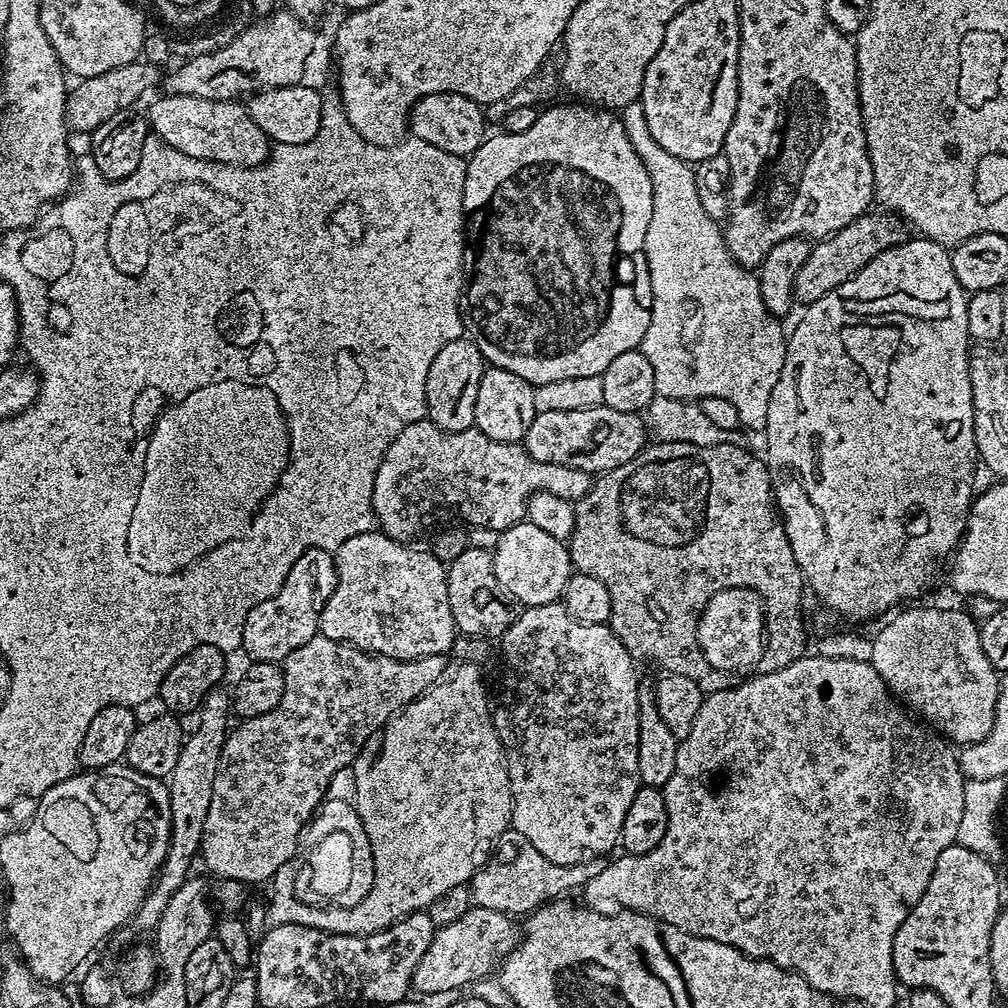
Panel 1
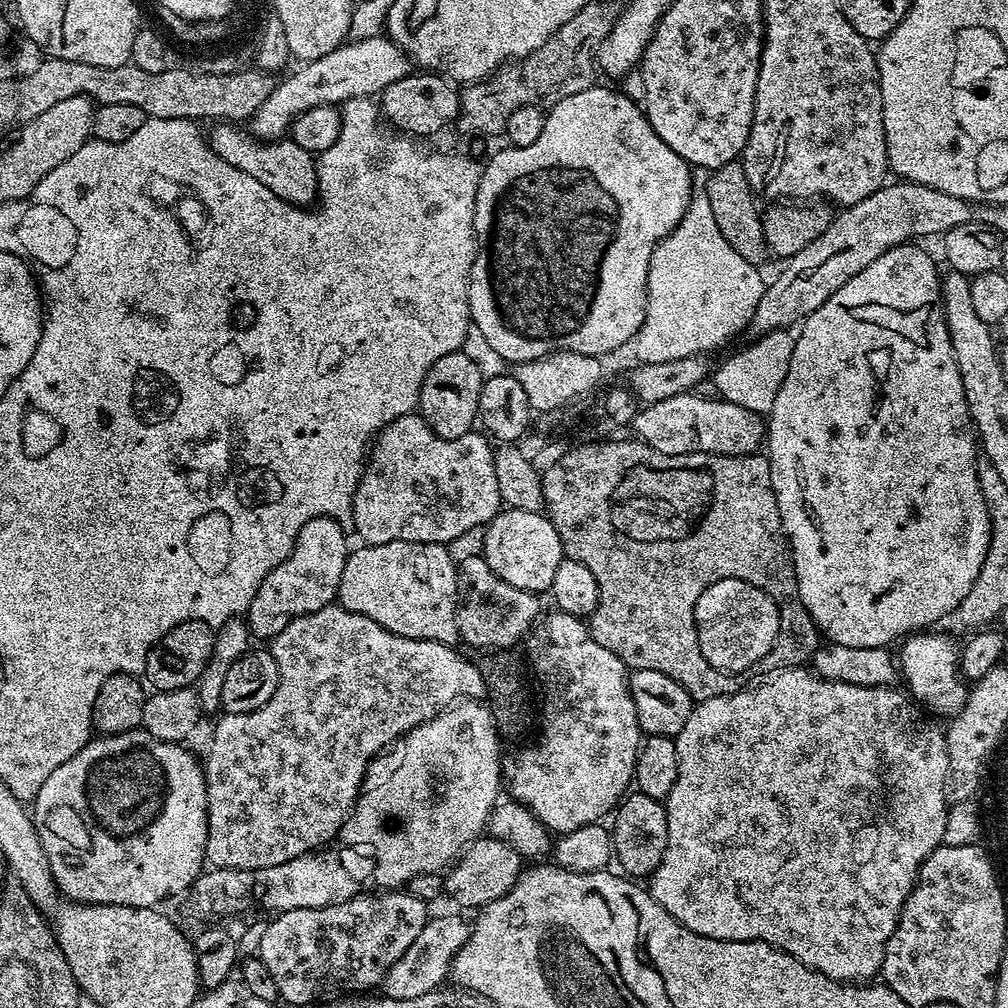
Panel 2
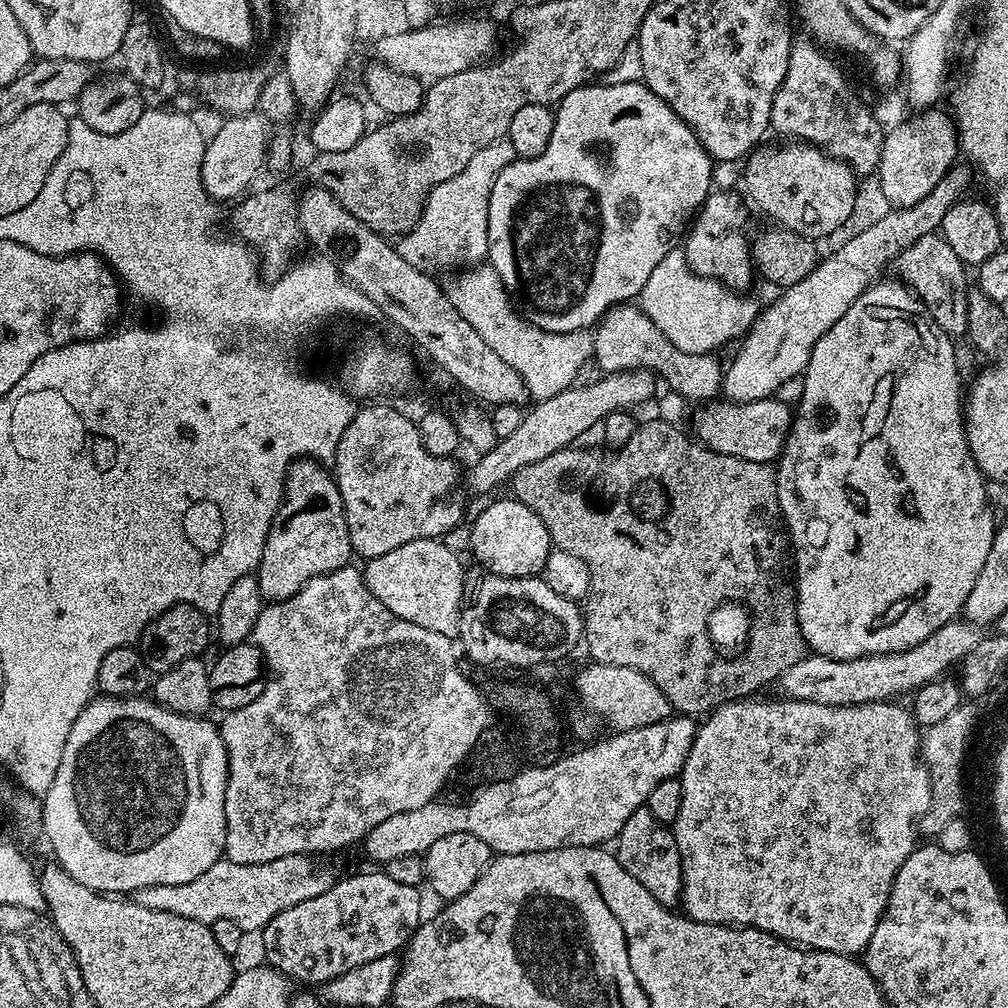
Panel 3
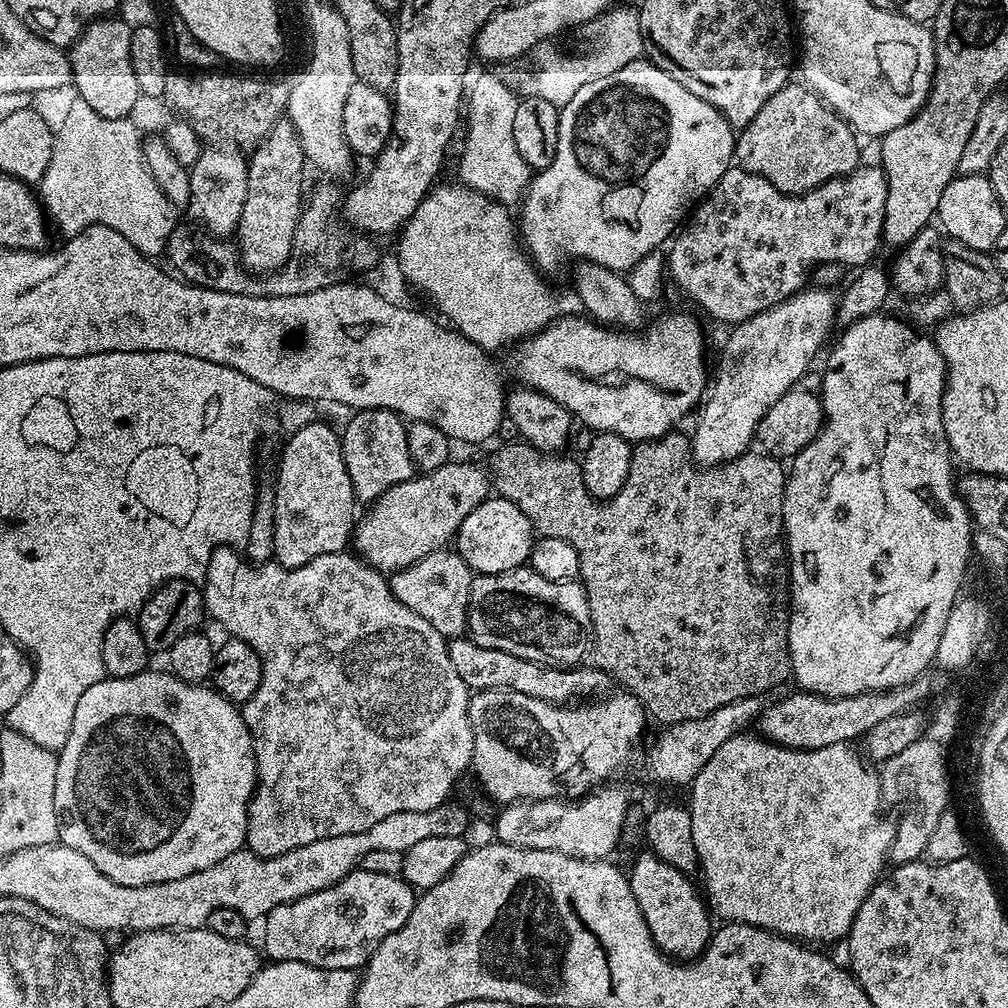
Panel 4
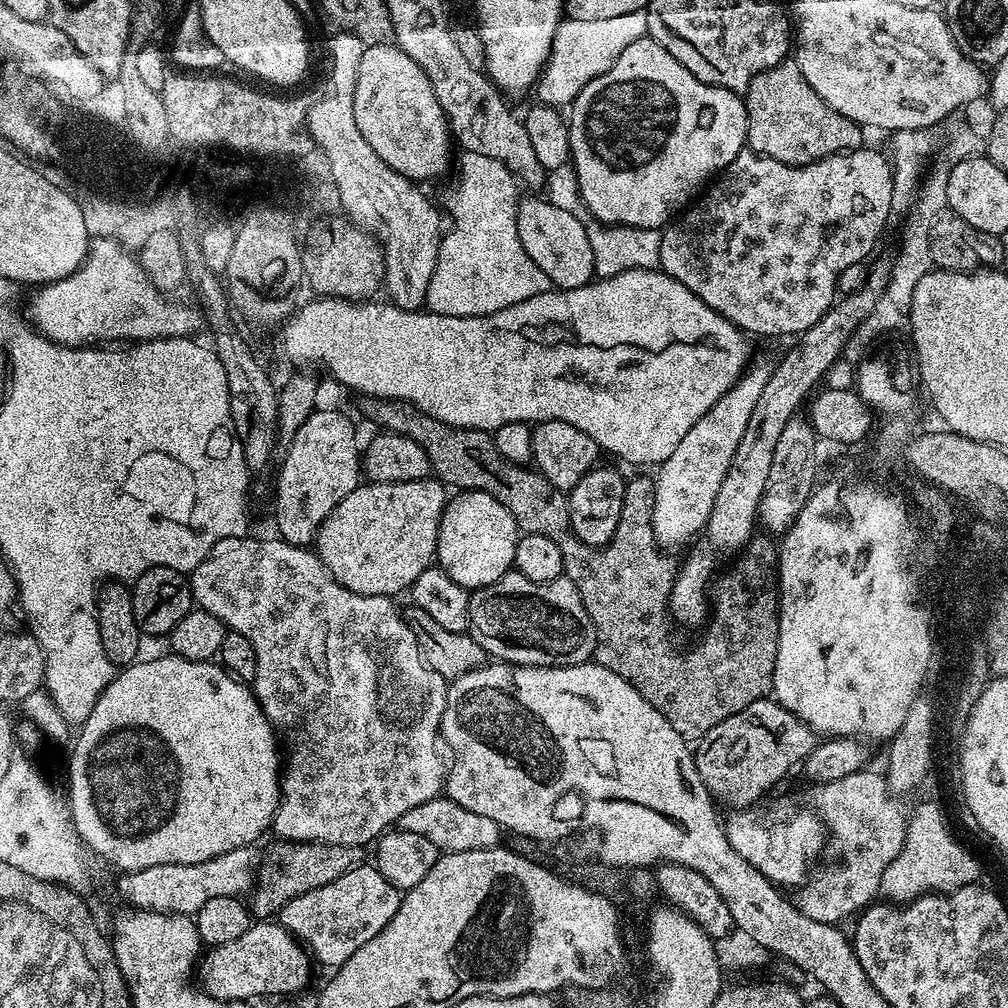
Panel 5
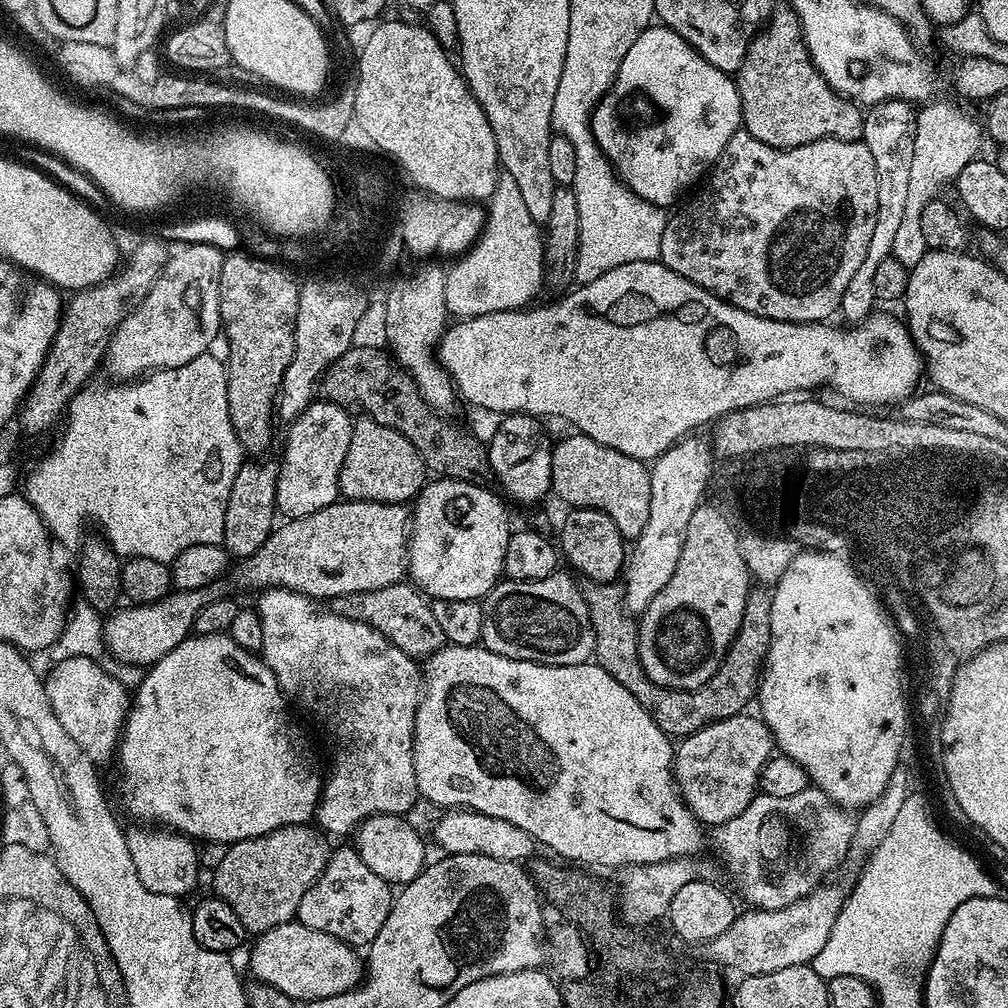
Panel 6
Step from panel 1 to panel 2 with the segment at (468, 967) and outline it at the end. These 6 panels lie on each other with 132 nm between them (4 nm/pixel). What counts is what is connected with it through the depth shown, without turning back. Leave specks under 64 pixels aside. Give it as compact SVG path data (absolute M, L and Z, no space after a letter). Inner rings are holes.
M440 916L429 919L428 924L414 938L410 950L390 966L390 970L384 975L382 985L383 995L390 998L419 998L424 994L441 987L449 979L452 971L452 957L456 951L467 942L470 935L469 921L464 921L460 916Z

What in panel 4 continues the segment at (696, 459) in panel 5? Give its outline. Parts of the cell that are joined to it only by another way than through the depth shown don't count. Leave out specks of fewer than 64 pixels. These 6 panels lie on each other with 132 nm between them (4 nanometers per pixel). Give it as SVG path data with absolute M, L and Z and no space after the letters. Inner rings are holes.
M821 286L805 288L791 298L775 304L770 310L755 315L746 322L735 325L724 344L724 353L720 356L720 370L715 371L714 383L699 409L696 429L690 432L692 458L700 466L723 466L728 461L743 456L753 447L758 436L762 418L792 388L797 387L809 371L808 363L816 356L816 351L824 344L836 320L837 297L831 289Z

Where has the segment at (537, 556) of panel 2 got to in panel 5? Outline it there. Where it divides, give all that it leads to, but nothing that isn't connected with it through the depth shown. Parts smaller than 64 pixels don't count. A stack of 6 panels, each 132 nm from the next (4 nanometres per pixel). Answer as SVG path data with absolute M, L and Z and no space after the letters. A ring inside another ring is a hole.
M464 490L453 495L444 507L435 563L450 574L458 586L469 590L485 588L513 571L514 550L521 535L520 527L514 522L514 514L510 514L510 510L506 510L498 498Z

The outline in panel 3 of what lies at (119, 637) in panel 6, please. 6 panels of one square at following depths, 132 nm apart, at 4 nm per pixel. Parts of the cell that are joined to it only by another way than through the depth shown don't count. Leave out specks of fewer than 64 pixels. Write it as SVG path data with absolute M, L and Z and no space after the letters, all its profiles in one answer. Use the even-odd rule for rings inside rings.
M642 368L632 371L609 372L600 374L597 380L592 380L589 384L577 382L571 388L562 390L558 394L554 394L554 398L546 398L545 400L537 400L523 413L518 428L509 437L502 437L493 443L487 452L483 453L472 464L472 469L467 469L466 484L468 480L468 488L472 492L488 492L491 488L496 488L500 483L511 481L512 475L518 470L522 470L522 466L530 466L530 462L542 462L542 458L546 458L550 454L554 454L558 450L575 445L576 440L583 432L588 432L592 427L599 425L605 416L611 412L623 412L625 410L636 410L639 404L644 404L656 392L656 384L658 380L650 371Z

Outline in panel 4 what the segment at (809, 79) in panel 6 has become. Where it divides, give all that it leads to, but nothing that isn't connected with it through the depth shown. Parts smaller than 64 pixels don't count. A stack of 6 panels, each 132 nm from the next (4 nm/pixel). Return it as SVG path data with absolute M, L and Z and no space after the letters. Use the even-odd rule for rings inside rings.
M789 82L758 110L754 122L739 129L735 163L747 172L766 178L791 196L822 186L827 180L849 176L862 164L862 144L857 133L837 116L811 88Z

